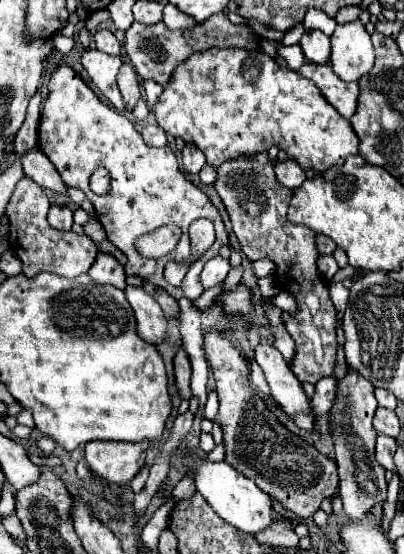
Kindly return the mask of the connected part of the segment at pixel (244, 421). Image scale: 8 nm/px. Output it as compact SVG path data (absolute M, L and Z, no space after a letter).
M208 329L204 337L204 351L214 371L220 401L214 423L218 423L224 433L224 461L248 479L256 481L258 487L268 491L286 511L291 511L300 519L312 517L324 499L338 493L336 463L302 437L288 431L266 407L266 403L260 403L262 399L250 389L248 363L228 339L224 339L216 329Z

